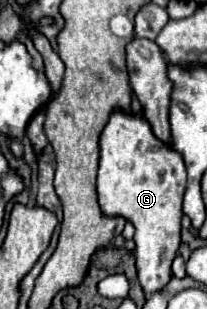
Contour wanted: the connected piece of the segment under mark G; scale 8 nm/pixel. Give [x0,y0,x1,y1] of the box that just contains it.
[97,108,187,292]

